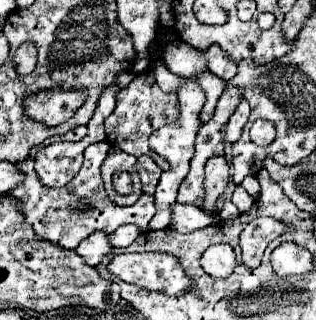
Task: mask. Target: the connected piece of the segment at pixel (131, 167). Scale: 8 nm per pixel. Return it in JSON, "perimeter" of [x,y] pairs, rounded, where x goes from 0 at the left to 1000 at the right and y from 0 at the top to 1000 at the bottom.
{"perimeter":[[[354,456],[342,469],[342,488],[335,488],[329,513],[323,513],[323,556],[329,556],[329,588],[335,594],[361,588],[354,581],[354,544],[367,531],[399,531],[399,538],[418,544],[418,556],[424,556],[424,600],[443,613],[449,588],[443,588],[443,563],[437,563],[437,538],[430,538],[430,488],[411,488],[411,481],[386,475],[380,463]]]}

